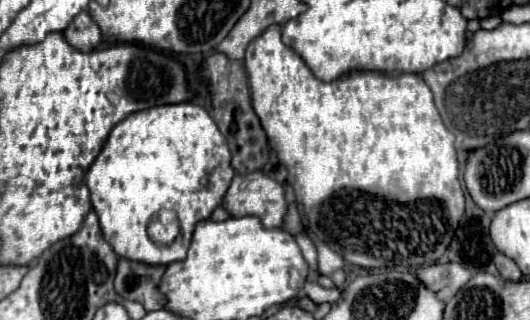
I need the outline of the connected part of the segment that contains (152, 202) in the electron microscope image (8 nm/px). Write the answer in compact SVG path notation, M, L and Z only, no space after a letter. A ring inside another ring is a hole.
M181 102L141 110L119 122L109 132L85 182L103 236L117 256L167 266L185 260L195 226L209 220L213 210L221 206L233 176L229 144L213 118L205 108ZM161 208L175 210L181 224L181 232L171 246L157 246L147 236L147 224Z

